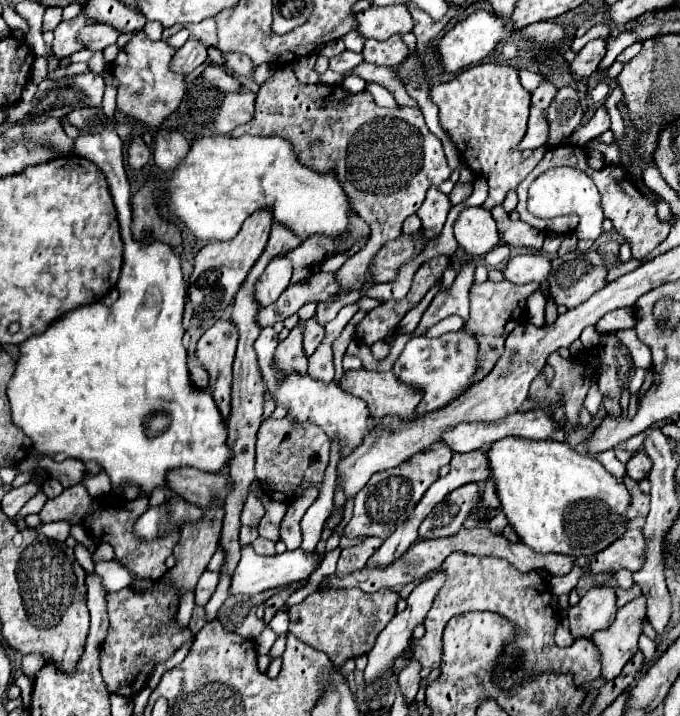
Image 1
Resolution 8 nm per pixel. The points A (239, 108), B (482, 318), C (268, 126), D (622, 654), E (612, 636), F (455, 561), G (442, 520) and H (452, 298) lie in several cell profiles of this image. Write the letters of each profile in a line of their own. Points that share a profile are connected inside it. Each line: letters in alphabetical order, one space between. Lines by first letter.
A
B
C
D E
F
G
H

